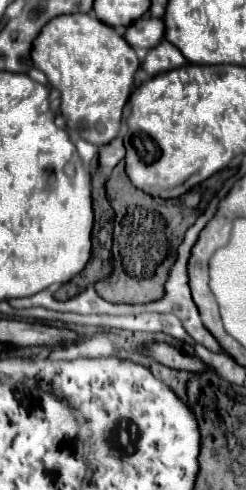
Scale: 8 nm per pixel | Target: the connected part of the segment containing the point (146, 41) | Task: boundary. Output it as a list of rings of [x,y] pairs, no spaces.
[[[142,16],[140,20],[136,20],[128,32],[126,32],[126,42],[134,48],[156,48],[160,44],[160,40],[164,38],[166,26],[162,20],[152,18],[152,16]]]

